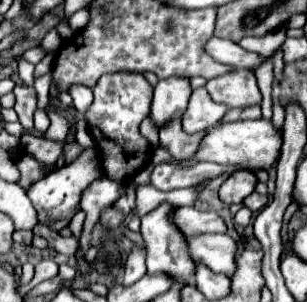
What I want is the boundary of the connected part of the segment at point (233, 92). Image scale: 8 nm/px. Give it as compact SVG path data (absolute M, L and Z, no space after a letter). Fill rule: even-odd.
M233 69L209 79L207 91L213 101L225 103L227 107L249 107L253 103L261 103L255 73L247 69Z

